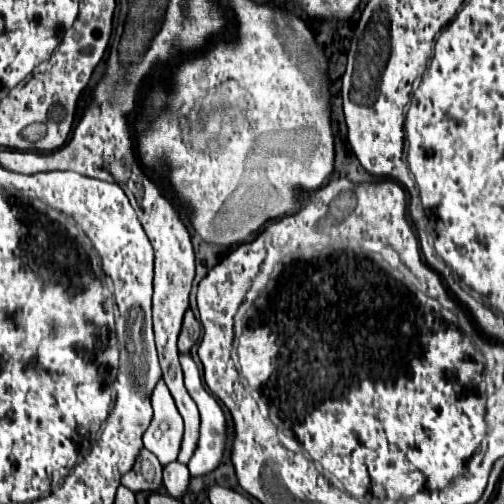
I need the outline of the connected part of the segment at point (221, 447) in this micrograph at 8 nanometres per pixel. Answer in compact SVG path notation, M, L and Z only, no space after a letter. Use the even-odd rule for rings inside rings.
M180 356L180 364L182 364L182 370L184 370L184 384L186 384L186 390L188 394L192 396L192 400L198 404L198 410L200 410L200 418L202 418L202 426L200 426L200 440L198 440L198 448L188 464L190 468L190 474L196 478L196 476L206 476L210 474L212 470L216 470L222 462L222 456L224 456L224 450L226 450L226 432L228 432L228 426L226 426L226 416L218 404L218 400L204 390L204 384L202 384L202 378L200 378L200 372L198 372L198 366L194 364L194 360L190 356Z

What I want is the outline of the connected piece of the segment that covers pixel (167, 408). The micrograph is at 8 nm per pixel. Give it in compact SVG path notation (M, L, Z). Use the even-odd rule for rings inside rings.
M162 380L152 392L152 406L154 406L154 418L144 434L144 448L150 450L162 466L166 466L178 458L184 424Z

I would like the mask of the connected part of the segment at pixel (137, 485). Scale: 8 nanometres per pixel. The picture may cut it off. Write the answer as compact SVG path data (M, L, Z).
M140 460L136 462L134 470L130 474L124 474L122 476L122 484L126 488L130 488L132 492L148 492L150 490L150 484L144 480L144 476L140 474Z

